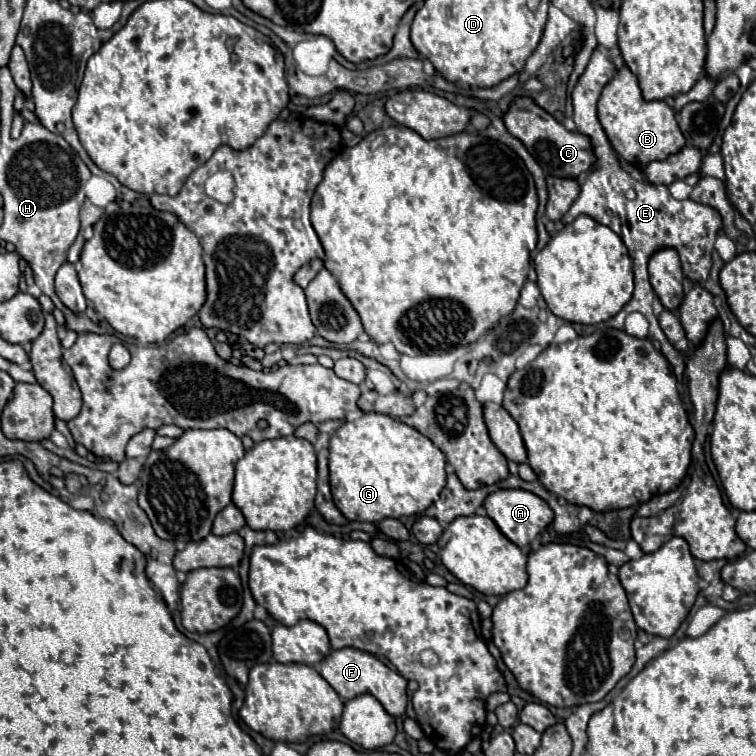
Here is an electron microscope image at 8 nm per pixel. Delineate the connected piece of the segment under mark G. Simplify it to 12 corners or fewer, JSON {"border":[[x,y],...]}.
{"border":[[381,413],[329,441],[337,509],[351,521],[419,515],[445,455]]}

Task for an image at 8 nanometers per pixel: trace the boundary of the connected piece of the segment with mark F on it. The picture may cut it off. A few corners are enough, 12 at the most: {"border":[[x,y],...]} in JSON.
{"border":[[333,649],[319,673],[343,701],[371,693],[405,715],[407,681],[375,655]]}

